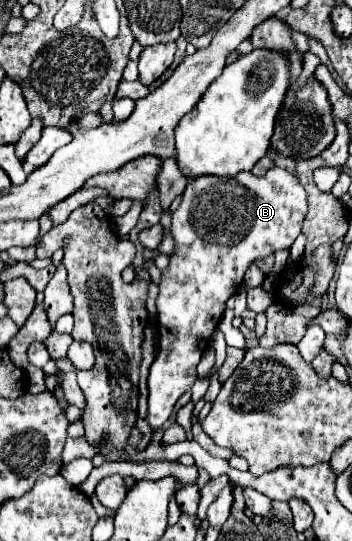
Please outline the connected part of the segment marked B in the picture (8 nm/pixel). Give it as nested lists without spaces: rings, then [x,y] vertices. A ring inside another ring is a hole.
[[[271,168],[265,176],[253,176],[251,172],[239,172],[235,178],[219,178],[219,176],[199,176],[199,178],[193,178],[189,180],[185,192],[183,192],[183,200],[179,204],[179,208],[173,212],[173,226],[171,226],[171,234],[173,234],[173,240],[175,240],[175,250],[171,254],[171,262],[167,266],[167,270],[161,272],[161,284],[159,284],[159,296],[157,296],[157,322],[161,324],[161,330],[159,330],[159,352],[155,356],[155,362],[151,364],[151,370],[149,370],[149,424],[151,428],[161,428],[161,424],[171,416],[173,412],[173,406],[175,402],[179,400],[179,396],[183,396],[185,392],[191,390],[193,382],[197,380],[197,364],[201,360],[201,354],[203,350],[209,346],[209,338],[213,334],[213,330],[219,326],[219,318],[225,310],[225,300],[229,296],[233,296],[241,286],[243,286],[243,274],[245,270],[249,268],[251,262],[255,262],[257,258],[265,258],[267,254],[271,252],[277,252],[281,248],[289,248],[295,238],[301,234],[301,224],[305,220],[305,214],[307,214],[307,194],[303,190],[303,186],[299,184],[299,180],[289,174],[287,170],[283,168]]]

